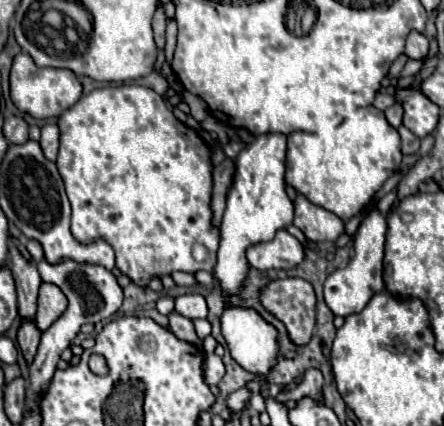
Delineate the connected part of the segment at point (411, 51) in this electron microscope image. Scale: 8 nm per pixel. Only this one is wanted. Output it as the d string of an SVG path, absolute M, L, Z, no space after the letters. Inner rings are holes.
M412 30L406 38L406 56L408 58L424 58L428 54L428 38L422 32Z

